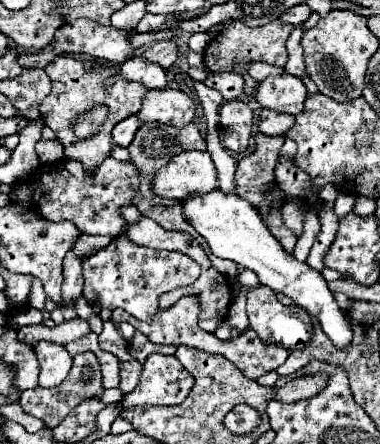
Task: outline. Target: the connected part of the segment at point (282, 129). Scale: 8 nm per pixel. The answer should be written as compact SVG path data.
M260 109L258 113L258 129L264 135L284 135L290 127L294 125L294 117L292 115L282 115L270 109Z

